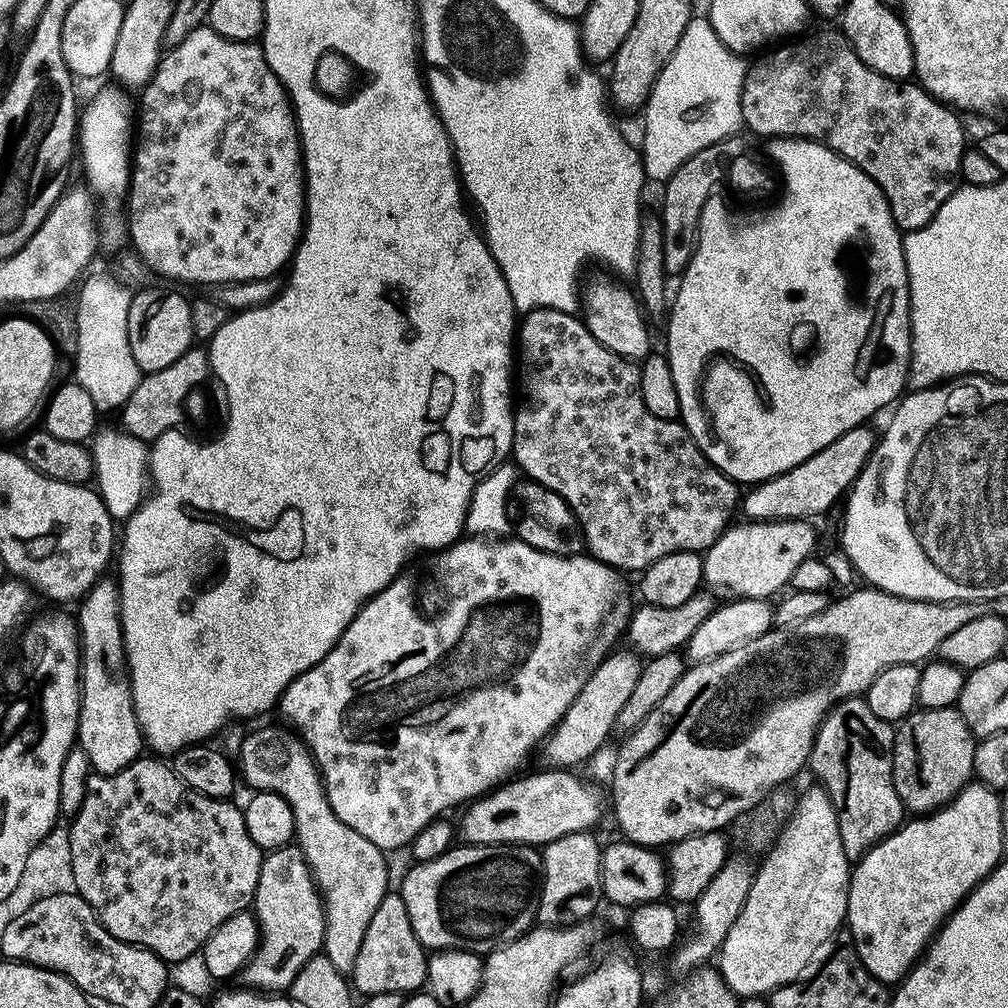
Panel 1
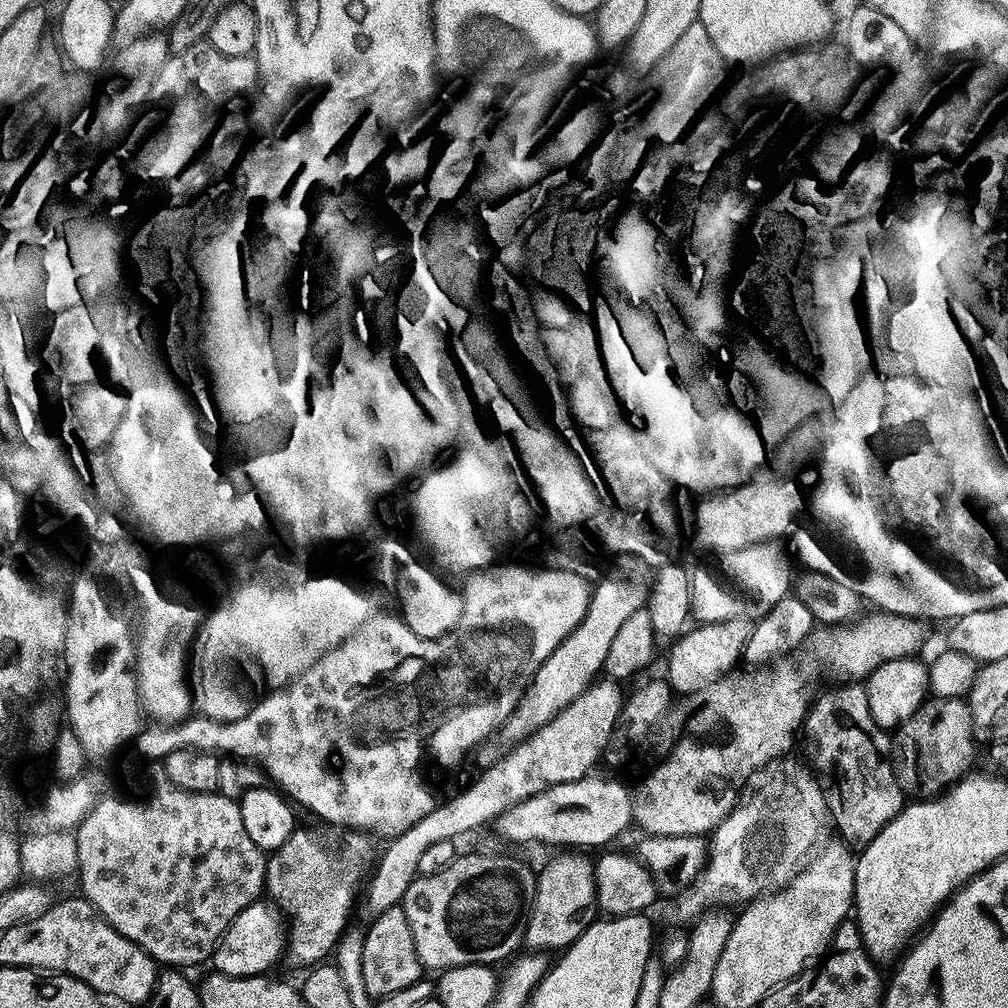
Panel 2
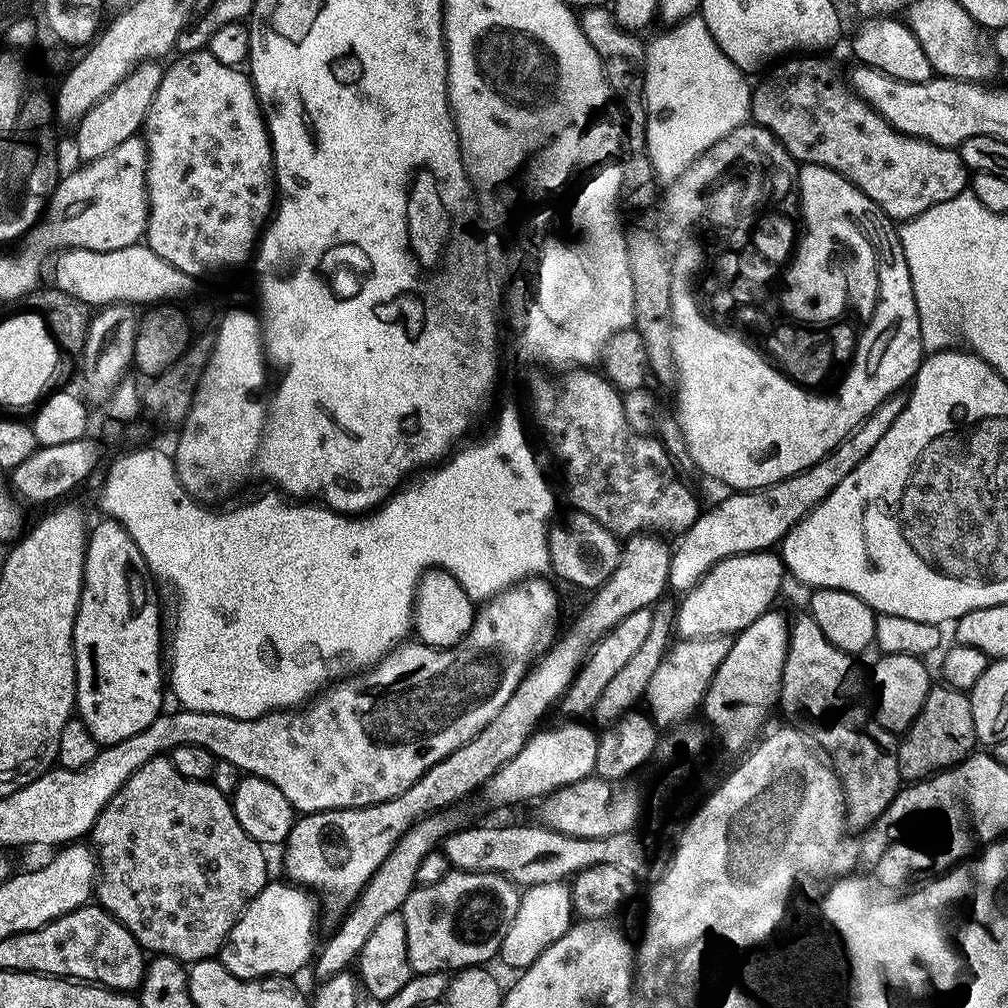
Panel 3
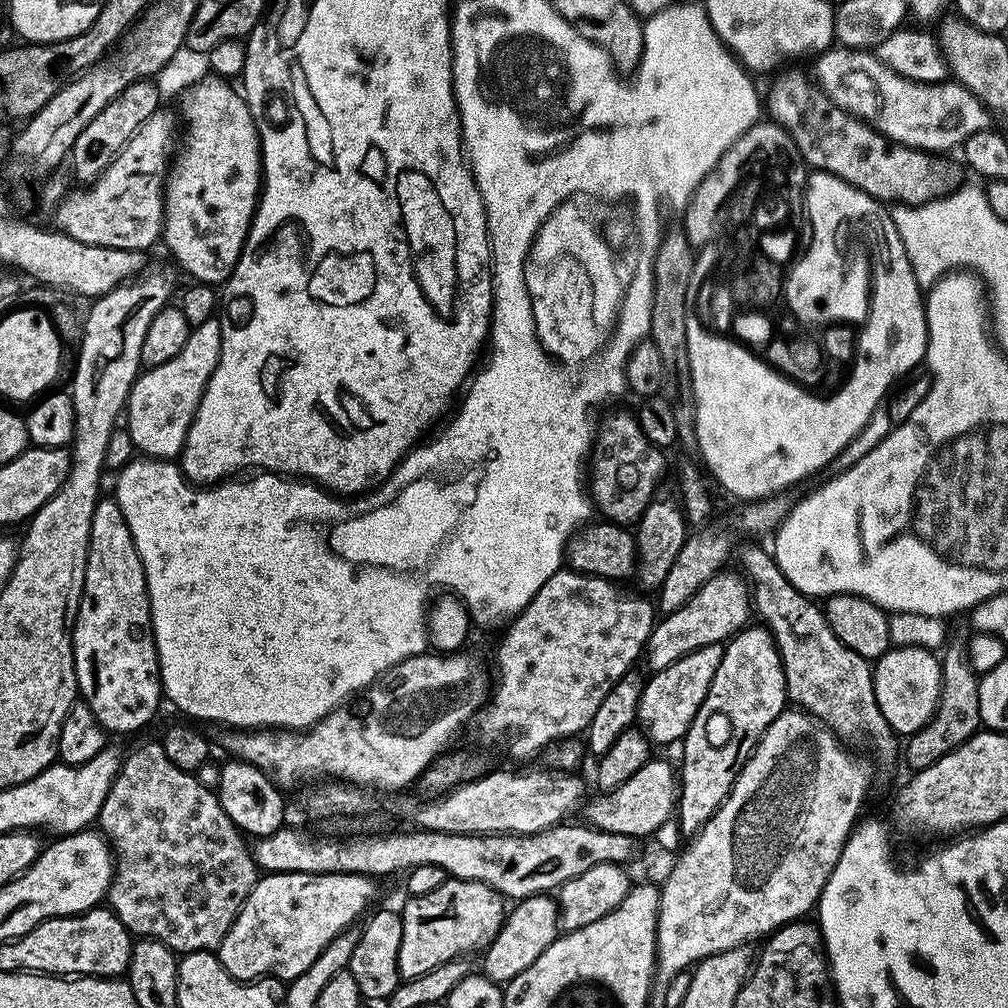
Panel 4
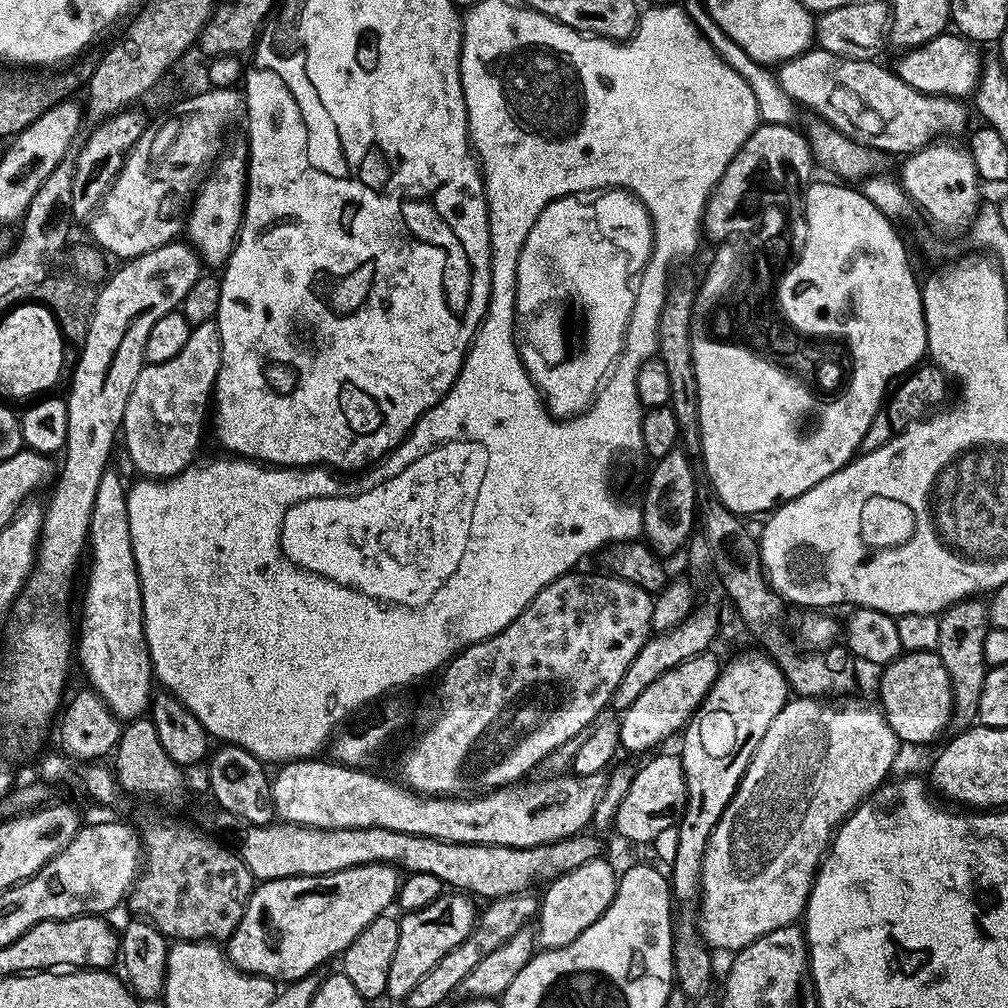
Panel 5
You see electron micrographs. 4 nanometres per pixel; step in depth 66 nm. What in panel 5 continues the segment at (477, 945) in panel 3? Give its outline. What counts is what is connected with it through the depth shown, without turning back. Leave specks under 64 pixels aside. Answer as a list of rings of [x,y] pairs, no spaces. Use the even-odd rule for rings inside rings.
[[[445,894],[430,902],[430,906],[422,906],[422,910],[405,912],[399,917],[398,946],[394,949],[394,962],[390,962],[390,979],[386,981],[387,999],[405,1000],[410,990],[414,990],[418,978],[422,978],[422,974],[428,973],[448,953],[449,945],[462,942],[472,933],[478,919],[478,908],[471,902],[464,894]],[[440,936],[445,936],[449,945],[440,944]]]

